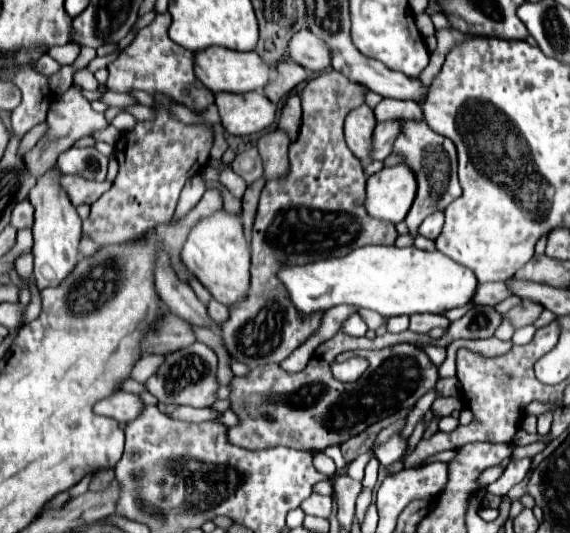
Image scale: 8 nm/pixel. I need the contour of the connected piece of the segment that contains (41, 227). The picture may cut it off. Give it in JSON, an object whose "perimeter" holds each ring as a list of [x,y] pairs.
{"perimeter":[[[51,169],[37,179],[35,189],[29,193],[29,201],[35,207],[35,225],[33,225],[33,257],[35,257],[35,279],[37,287],[57,287],[67,279],[67,275],[79,263],[79,241],[81,241],[81,219],[71,205],[69,197],[59,187],[59,169]]]}

